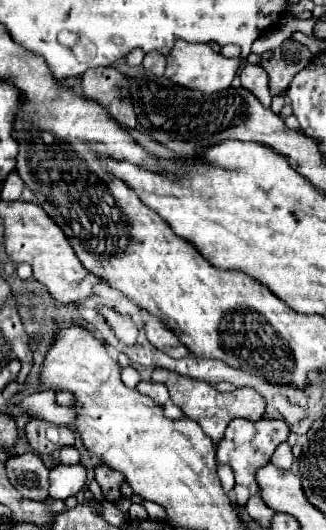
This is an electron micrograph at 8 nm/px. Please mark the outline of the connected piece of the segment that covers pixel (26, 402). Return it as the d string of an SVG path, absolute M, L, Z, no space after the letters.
M45 390L45 392L35 392L35 394L27 394L19 408L35 418L43 418L47 422L59 424L59 426L71 426L73 428L73 412L67 406L59 406L55 400L55 392L53 390Z

